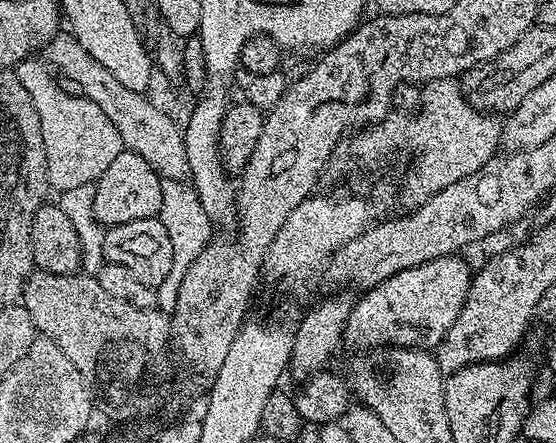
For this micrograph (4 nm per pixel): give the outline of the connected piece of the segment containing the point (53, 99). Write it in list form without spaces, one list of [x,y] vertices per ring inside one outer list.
[[[23,62],[17,65],[16,71],[20,82],[24,82],[24,90],[28,90],[32,98],[32,106],[36,106],[36,114],[40,114],[50,187],[61,193],[73,190],[76,186],[94,184],[102,177],[104,170],[112,166],[116,154],[124,151],[120,134],[116,126],[108,122],[104,110],[100,110],[96,102],[81,94],[73,96],[65,92],[54,81],[56,76],[49,63],[34,63]]]

